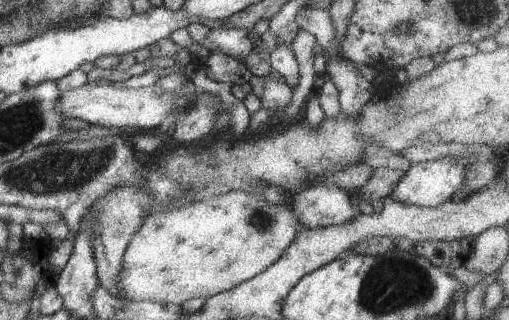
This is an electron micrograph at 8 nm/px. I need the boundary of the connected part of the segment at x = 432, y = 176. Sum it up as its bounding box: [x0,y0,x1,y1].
[389,160,472,208]

